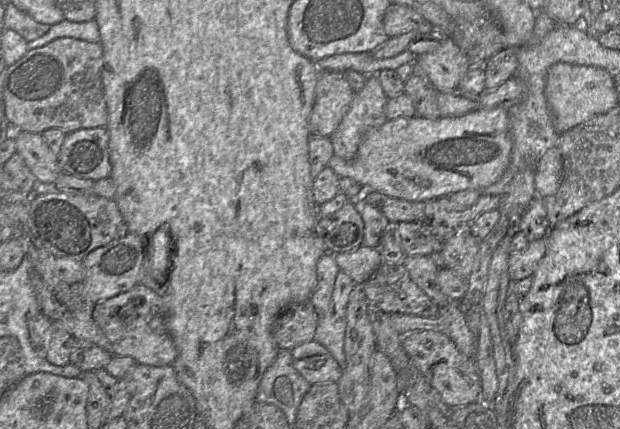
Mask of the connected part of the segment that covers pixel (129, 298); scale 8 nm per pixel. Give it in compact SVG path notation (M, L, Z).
M138 283L129 291L96 303L92 317L110 342L112 356L128 356L148 366L172 365L175 361L177 350L165 325L162 296L145 285Z

